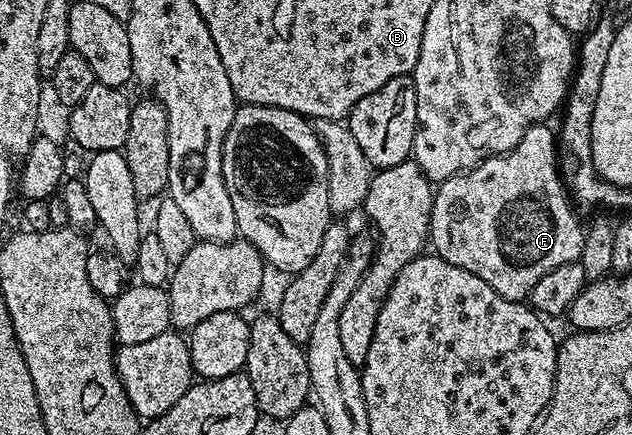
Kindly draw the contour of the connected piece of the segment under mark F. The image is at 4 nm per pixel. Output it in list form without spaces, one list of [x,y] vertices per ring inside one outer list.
[[[539,124],[528,128],[515,150],[485,158],[479,166],[473,166],[465,174],[437,183],[434,192],[428,235],[433,253],[448,260],[448,264],[456,264],[456,268],[464,268],[464,272],[472,272],[472,276],[480,276],[488,288],[510,302],[522,302],[540,276],[548,276],[548,272],[560,268],[565,262],[579,261],[584,248],[584,226],[578,223],[570,207],[571,199],[568,194],[566,199],[562,191],[562,182],[558,179],[558,158],[554,155],[556,134],[548,127]]]

